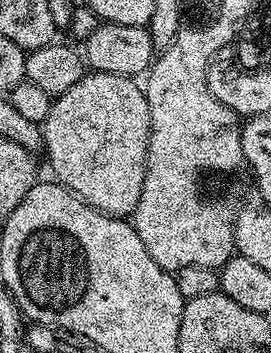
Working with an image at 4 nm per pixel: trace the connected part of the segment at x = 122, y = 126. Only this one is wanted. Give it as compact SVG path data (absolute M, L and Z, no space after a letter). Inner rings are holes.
M88 72L82 80L78 80L78 84L74 84L74 88L70 88L70 92L55 95L52 107L50 108L50 116L46 116L46 120L42 123L44 131L44 150L48 154L48 162L52 165L55 181L65 186L72 193L78 195L86 204L90 204L95 210L101 210L104 214L113 216L130 216L136 211L138 198L142 196L142 184L146 176L146 160L148 159L148 141L150 140L150 108L148 107L148 98L144 94L143 89L131 78L123 78L122 76L114 76L106 72Z

